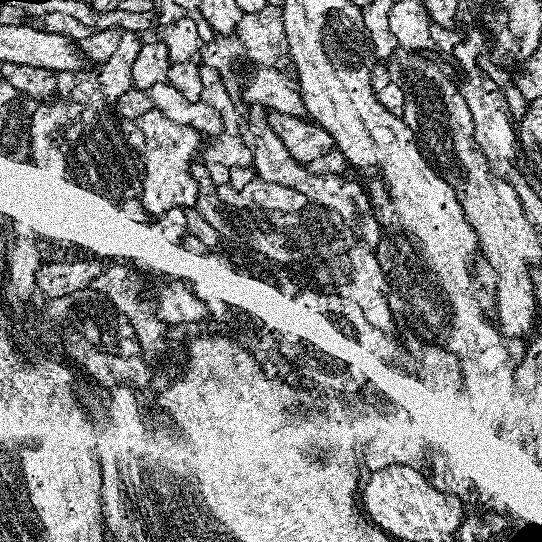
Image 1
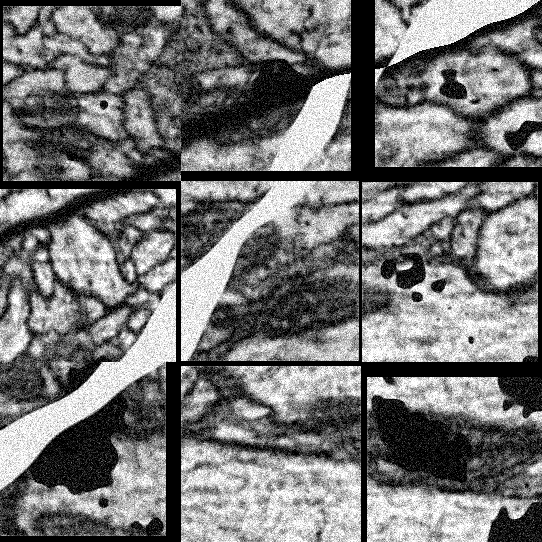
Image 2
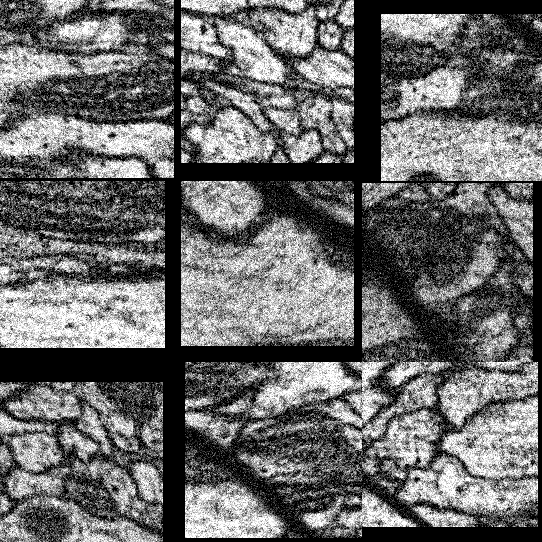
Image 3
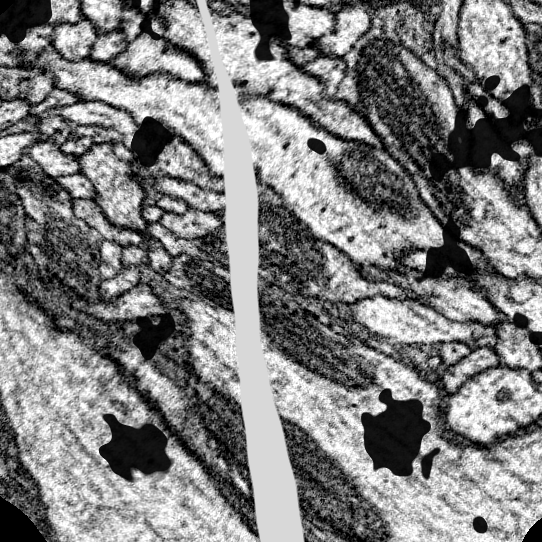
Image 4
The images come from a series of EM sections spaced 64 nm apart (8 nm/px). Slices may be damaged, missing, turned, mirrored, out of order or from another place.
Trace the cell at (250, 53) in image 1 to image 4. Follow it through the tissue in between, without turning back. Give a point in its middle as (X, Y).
(147, 53)

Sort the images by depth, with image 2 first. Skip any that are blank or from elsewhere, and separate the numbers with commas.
2, 4, 3, 1

